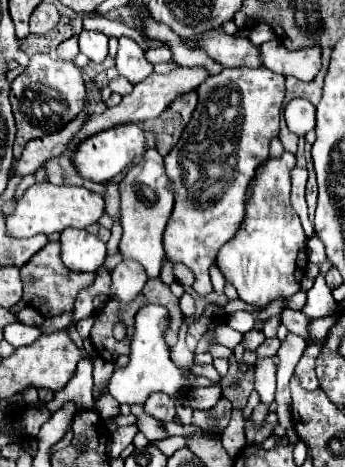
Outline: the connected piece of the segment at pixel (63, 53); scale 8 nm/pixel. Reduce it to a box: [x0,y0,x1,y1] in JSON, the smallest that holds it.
[57,36,79,62]

